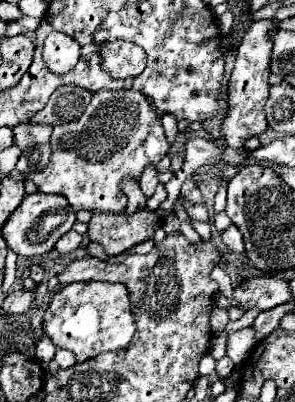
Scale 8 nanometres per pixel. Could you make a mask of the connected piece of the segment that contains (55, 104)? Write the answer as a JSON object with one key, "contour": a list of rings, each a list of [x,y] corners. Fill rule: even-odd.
{"contour":[[[61,86],[51,94],[45,108],[39,110],[31,118],[31,122],[43,122],[43,124],[57,126],[57,124],[77,120],[85,112],[87,104],[91,102],[91,96],[93,96],[91,92],[79,86]]]}

